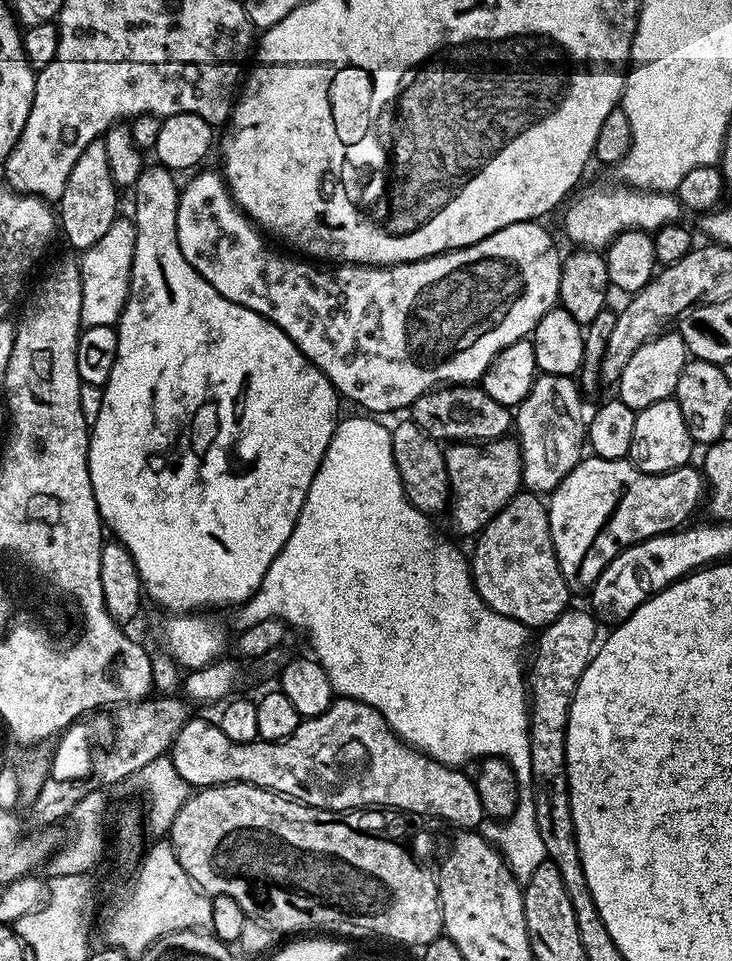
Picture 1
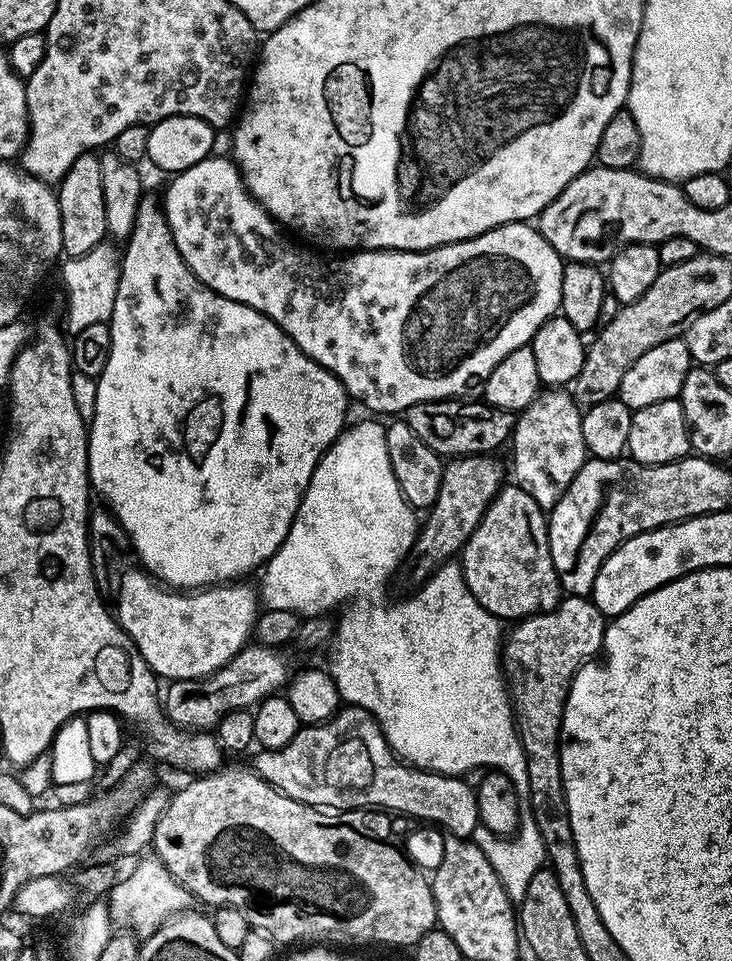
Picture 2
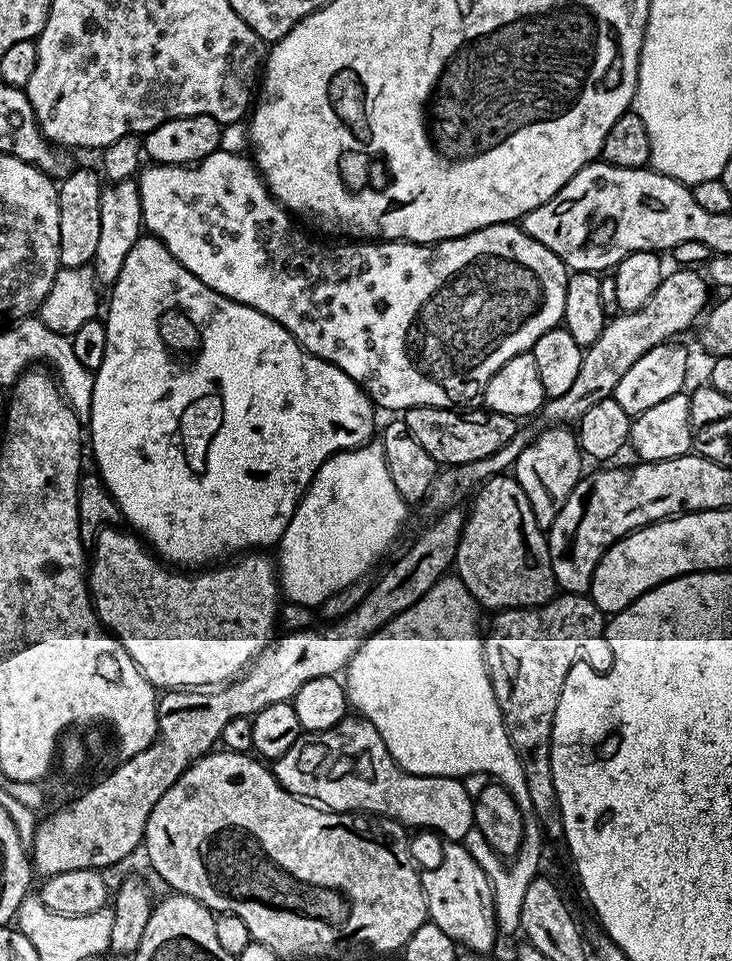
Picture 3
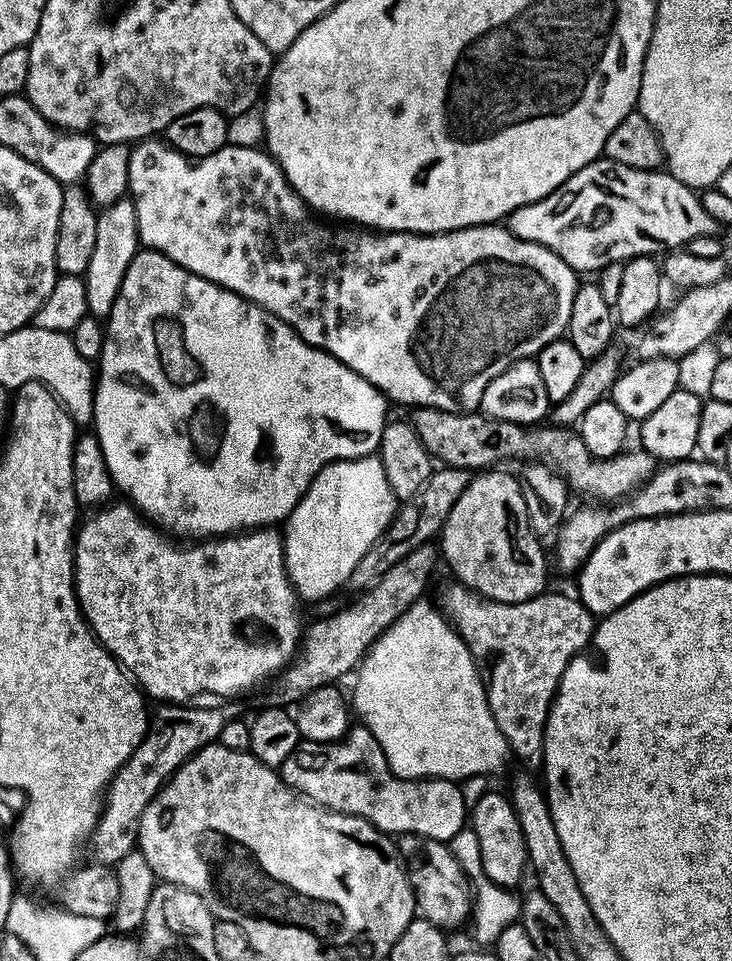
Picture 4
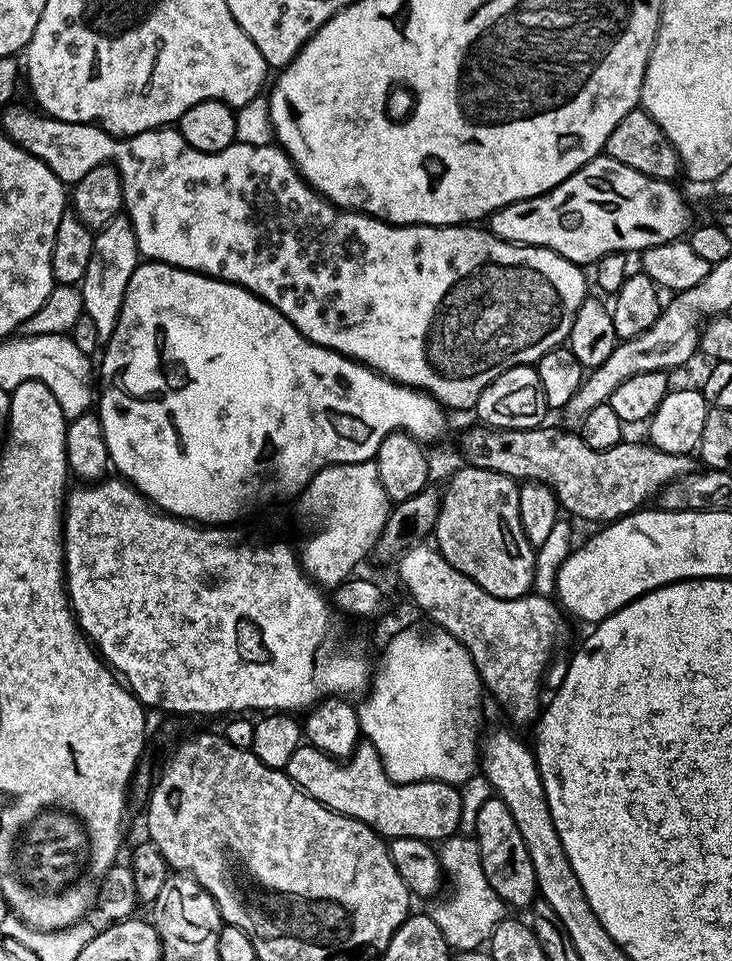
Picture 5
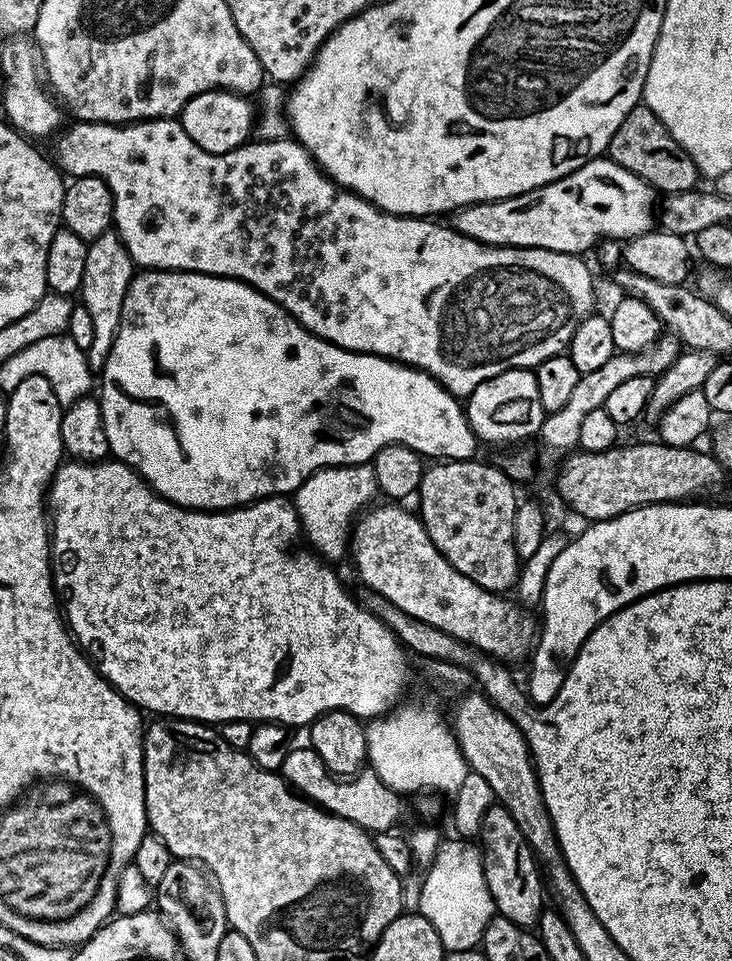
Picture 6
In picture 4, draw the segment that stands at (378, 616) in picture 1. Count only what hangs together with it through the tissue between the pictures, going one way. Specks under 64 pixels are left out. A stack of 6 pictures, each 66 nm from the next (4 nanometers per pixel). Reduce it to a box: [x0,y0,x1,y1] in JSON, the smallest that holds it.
[282,455,510,782]

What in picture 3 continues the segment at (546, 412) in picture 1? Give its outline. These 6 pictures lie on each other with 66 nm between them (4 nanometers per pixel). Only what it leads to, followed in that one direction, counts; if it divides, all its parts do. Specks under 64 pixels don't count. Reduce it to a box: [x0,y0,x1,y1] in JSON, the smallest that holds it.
[514,426,582,530]

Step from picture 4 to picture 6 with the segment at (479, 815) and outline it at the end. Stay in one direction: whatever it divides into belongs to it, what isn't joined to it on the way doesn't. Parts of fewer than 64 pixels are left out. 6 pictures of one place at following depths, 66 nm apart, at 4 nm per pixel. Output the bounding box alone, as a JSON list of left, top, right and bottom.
[478,802,546,929]

